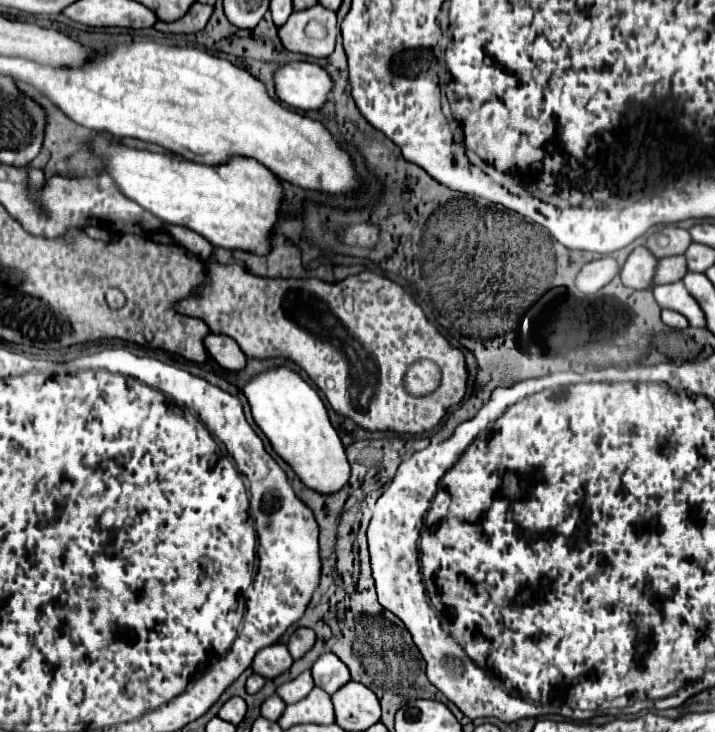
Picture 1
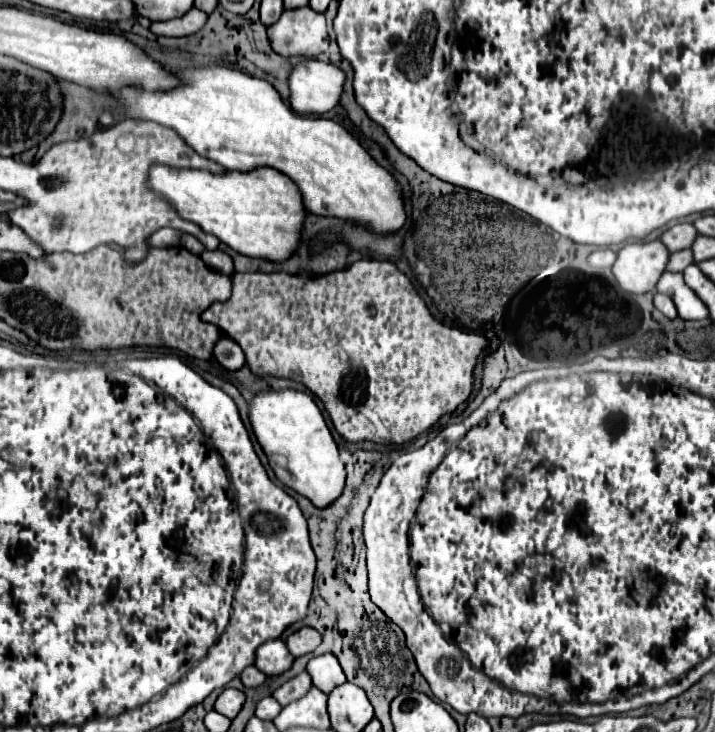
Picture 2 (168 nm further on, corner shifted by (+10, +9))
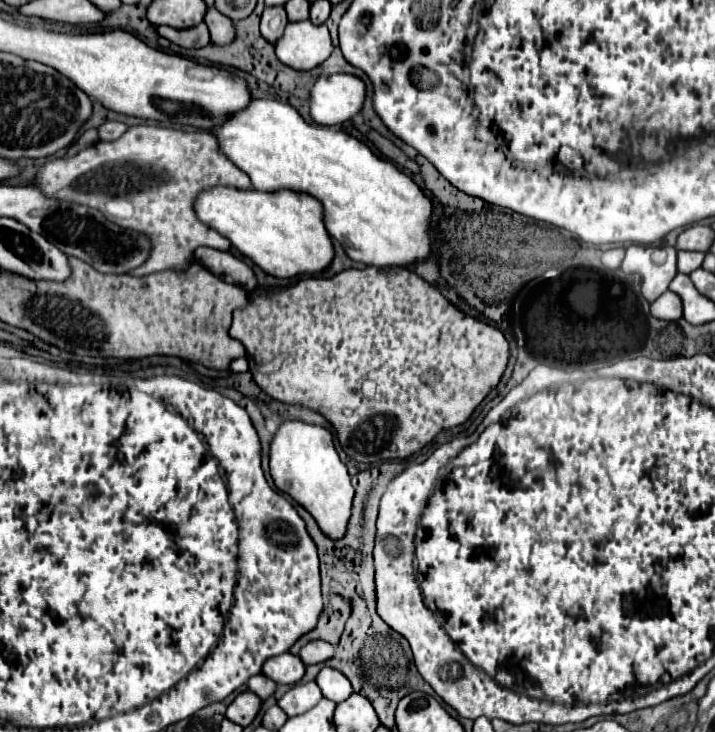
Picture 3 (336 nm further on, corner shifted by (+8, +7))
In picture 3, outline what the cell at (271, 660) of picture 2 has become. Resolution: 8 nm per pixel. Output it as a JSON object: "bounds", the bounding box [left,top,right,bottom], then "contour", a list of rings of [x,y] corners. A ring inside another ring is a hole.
{"bounds":[262,653,304,685],"contour":[[[282,653],[276,657],[270,657],[264,663],[262,673],[266,677],[270,677],[274,683],[286,683],[286,685],[294,685],[296,681],[302,679],[304,675],[304,663],[300,657],[292,655],[292,653]]]}

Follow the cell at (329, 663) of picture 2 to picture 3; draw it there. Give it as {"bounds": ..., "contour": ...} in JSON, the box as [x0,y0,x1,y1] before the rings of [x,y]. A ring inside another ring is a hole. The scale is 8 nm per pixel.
{"bounds":[316,667,352,703],"contour":[[[322,667],[320,673],[316,675],[316,683],[318,683],[322,695],[334,703],[340,703],[342,699],[348,699],[352,695],[350,681],[338,669]]]}

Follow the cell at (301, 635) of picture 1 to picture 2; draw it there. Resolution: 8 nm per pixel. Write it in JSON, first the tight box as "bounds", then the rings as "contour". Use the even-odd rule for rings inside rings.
{"bounds":[286,627,322,657],"contour":[[[302,627],[300,631],[292,633],[286,641],[286,645],[294,657],[302,657],[306,653],[312,653],[320,643],[322,643],[322,637],[312,627]]]}

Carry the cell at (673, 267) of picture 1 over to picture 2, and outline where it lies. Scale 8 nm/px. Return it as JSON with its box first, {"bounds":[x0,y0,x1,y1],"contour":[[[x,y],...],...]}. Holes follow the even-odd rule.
{"bounds":[668,249,694,271],"contour":[[[684,249],[684,251],[676,251],[670,255],[670,261],[668,261],[668,271],[684,271],[688,265],[694,263],[694,257],[692,257],[692,251],[690,249]]]}

